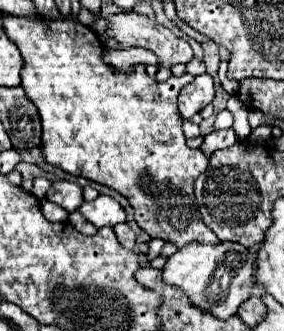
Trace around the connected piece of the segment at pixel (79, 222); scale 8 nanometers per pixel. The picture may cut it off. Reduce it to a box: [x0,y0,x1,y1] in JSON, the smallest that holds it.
[68,211,97,236]

